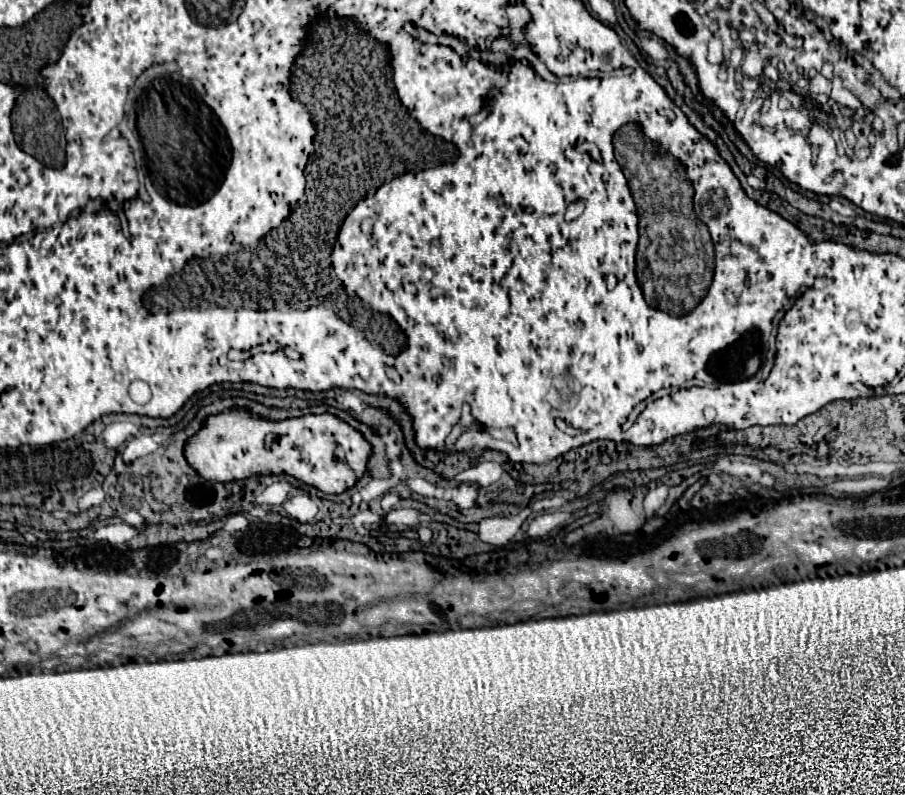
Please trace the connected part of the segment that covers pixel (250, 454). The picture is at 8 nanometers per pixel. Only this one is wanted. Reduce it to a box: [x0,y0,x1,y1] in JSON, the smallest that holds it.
[183,407,371,493]

